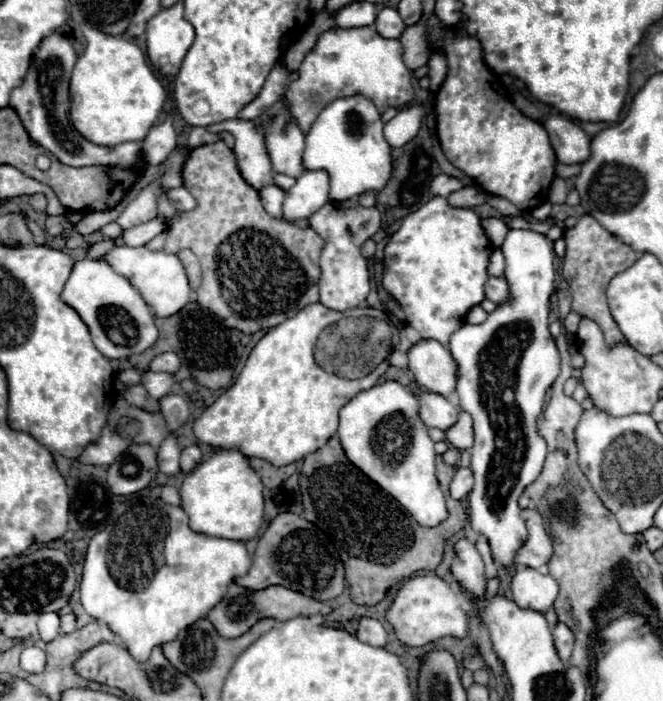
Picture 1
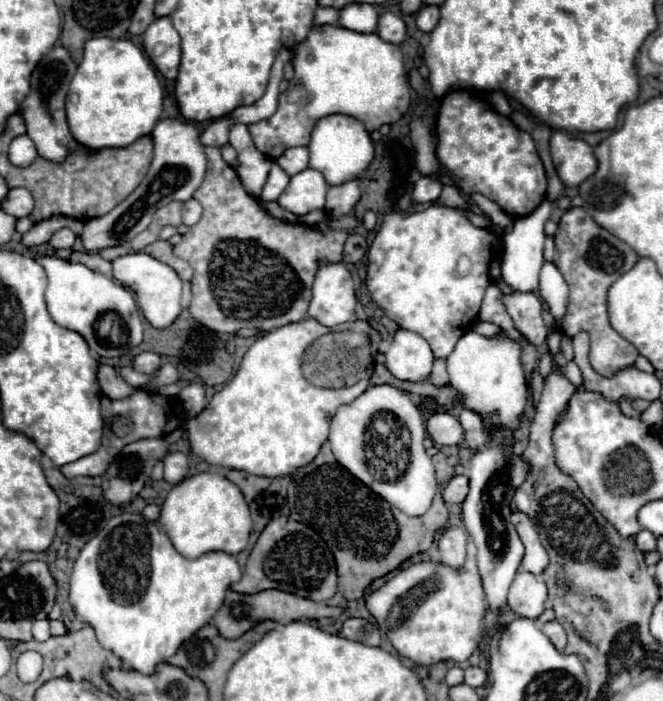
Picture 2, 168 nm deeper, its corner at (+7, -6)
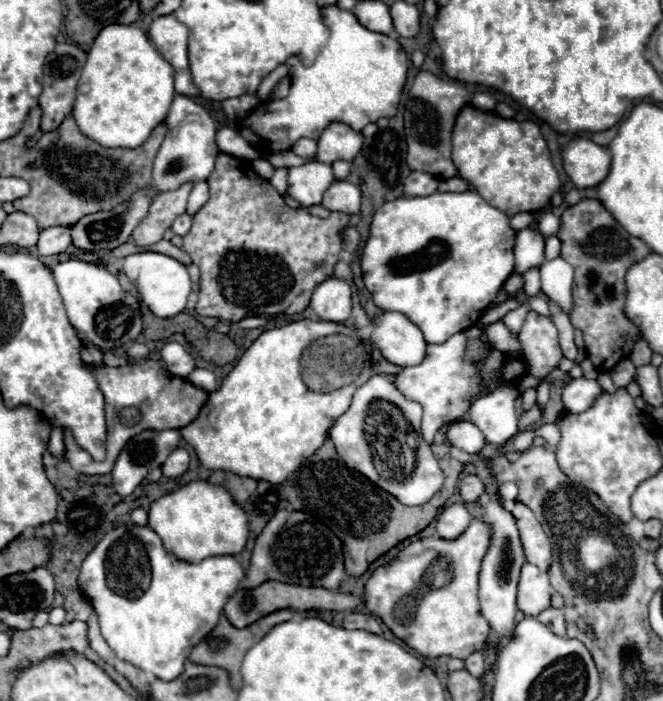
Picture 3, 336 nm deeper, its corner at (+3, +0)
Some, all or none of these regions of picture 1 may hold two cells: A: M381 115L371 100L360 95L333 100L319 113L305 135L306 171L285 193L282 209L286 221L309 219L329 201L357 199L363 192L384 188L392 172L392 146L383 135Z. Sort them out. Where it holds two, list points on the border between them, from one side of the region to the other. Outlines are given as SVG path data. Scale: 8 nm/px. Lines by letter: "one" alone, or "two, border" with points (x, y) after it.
A: two, border (306, 170), (317, 168), (325, 170), (329, 177), (330, 200)

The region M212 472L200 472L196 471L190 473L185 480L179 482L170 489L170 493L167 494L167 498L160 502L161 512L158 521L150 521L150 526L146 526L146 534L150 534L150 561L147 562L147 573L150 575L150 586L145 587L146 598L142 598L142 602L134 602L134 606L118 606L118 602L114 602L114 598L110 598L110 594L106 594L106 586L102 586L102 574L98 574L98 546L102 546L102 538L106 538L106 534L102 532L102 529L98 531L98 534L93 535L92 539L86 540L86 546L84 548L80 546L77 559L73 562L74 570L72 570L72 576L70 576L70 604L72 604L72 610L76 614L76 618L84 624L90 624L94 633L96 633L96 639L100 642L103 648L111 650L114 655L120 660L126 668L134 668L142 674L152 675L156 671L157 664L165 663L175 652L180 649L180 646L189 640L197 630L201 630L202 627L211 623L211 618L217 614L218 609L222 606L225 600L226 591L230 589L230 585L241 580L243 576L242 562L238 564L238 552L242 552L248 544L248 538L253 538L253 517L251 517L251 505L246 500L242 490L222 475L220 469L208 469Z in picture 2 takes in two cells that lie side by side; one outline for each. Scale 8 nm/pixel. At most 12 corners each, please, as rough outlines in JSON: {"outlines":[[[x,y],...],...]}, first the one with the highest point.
{"outlines":[[[196,471],[160,502],[182,556],[240,556],[251,505],[222,475]],[[150,521],[150,586],[118,606],[80,546],[73,613],[126,668],[152,675],[211,623],[238,556],[186,558]]]}

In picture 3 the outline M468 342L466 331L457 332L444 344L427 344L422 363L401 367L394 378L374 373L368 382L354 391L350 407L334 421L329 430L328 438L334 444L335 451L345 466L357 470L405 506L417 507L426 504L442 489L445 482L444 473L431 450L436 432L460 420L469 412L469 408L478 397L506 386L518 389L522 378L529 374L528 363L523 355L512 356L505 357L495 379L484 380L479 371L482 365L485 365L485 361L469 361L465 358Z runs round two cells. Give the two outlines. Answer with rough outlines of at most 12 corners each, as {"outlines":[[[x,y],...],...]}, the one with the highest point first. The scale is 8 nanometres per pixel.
{"outlines":[[[466,331],[427,344],[421,364],[392,378],[422,406],[427,444],[478,397],[529,374],[523,355],[505,357],[495,379],[465,358]],[[385,374],[329,430],[345,466],[405,506],[444,473],[423,408]]]}

